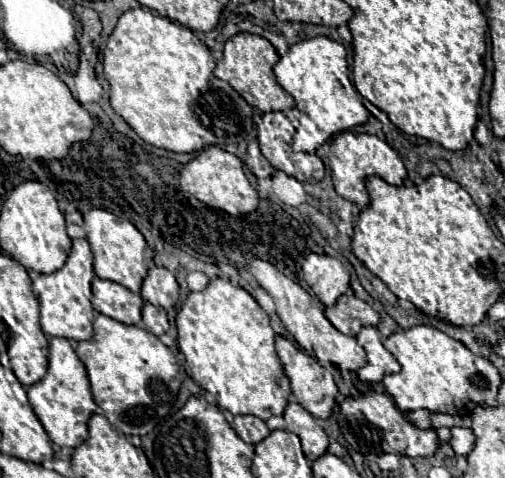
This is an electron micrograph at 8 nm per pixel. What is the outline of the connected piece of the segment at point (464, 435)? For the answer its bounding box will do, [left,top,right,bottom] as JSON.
[451,428,475,456]

